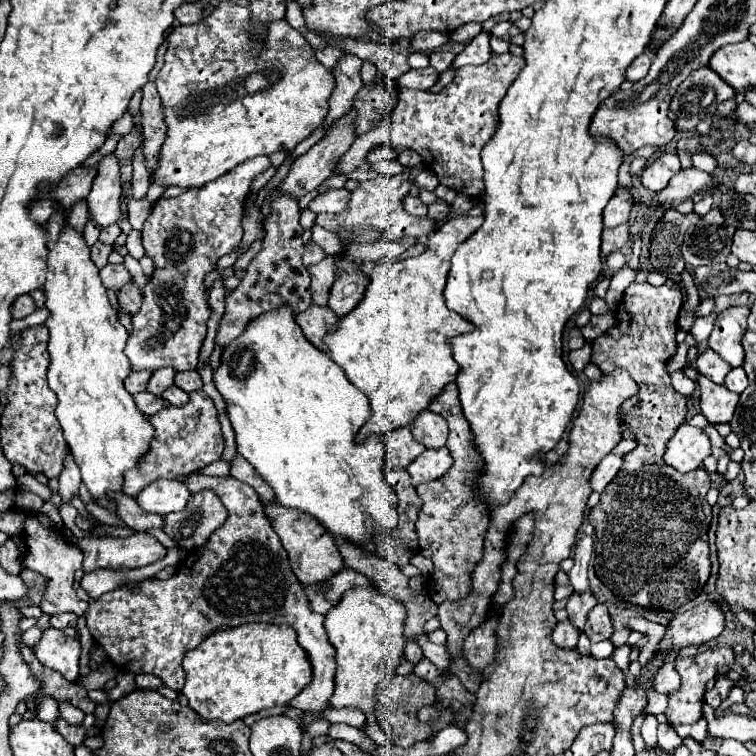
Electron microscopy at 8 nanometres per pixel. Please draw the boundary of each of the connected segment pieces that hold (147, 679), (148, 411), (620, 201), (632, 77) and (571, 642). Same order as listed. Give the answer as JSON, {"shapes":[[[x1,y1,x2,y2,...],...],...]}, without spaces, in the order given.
{"shapes":[[[139,674,135,677,135,683,137,683,137,687,141,687,141,689,159,689,159,687,163,687,163,681,159,681,159,677,153,677,151,674]],[[143,391,143,393,137,393,137,395,135,395,135,403,137,403,137,407,139,407,141,413,145,413,145,415,155,415,155,413,161,411,161,407,163,407,163,397,151,395,149,391]],[[617,189,617,193,611,197,611,201,607,203,605,211,603,211,603,223,605,227,617,227,623,223,629,223,631,219,631,211,633,211,633,197,631,193]],[[647,53,639,55,639,57,627,67,627,79,629,79,631,83,643,79,643,77,647,75,647,71,649,71,649,65,651,65,651,57,649,57]],[[569,621,557,623,557,627,553,631,553,641,555,641,555,645,559,645,563,649,575,649,577,641,579,641,579,631]]]}

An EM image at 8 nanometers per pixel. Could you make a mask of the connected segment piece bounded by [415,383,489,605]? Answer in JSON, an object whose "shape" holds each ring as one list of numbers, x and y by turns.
{"shape":[[449,383,443,389,443,395,439,395,439,399,435,399,435,403,431,403,429,409,447,419,449,423,447,449,455,459,451,471,445,477,417,487,417,493,423,501,419,519,415,523,421,547,419,553,423,557,429,557,435,565,433,577,427,581,427,593,431,601,439,605,443,601,461,601,469,595,471,575,479,559,483,559,483,543,489,527,489,511,483,501,475,499,475,491,471,489,475,475,469,471,477,471,481,467,481,457,471,443,471,429,459,403,457,383]]}

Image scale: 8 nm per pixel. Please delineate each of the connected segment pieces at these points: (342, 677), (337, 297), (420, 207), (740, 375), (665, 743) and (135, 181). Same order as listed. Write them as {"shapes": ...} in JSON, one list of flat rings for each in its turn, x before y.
{"shapes":[[[355,587,325,615,325,629,337,651,335,693,329,699,329,707,351,707,363,713,375,713,379,683,395,675,395,667,403,661,405,607,379,589]],[[335,255,335,259,337,259,337,279,329,293,329,307,341,319,359,305,359,301,365,295,369,279,361,275,355,263,345,261,343,255]],[[407,195,409,199,405,199,405,209,411,213,411,215,427,215,427,205,421,203,421,199,417,197,411,197]],[[735,367,729,371,729,375,725,377,725,387,731,389,733,393,743,393,747,387,747,373,743,371,743,367]],[[659,725,657,743,663,749,675,749,681,743,681,737,675,733,675,729,671,725]],[[141,147,137,149,137,155,133,159,133,179,131,179,131,185,133,185,133,199,139,199,139,201,145,199,151,181,149,181,149,171,147,171,145,161,143,161]]]}

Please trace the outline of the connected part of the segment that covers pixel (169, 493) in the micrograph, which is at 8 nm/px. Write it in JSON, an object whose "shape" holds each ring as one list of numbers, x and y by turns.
{"shape":[[171,479,153,481,137,495,137,503,141,509,159,515,183,511,183,507,187,507,189,501,191,501,191,491,187,489,187,485]]}

